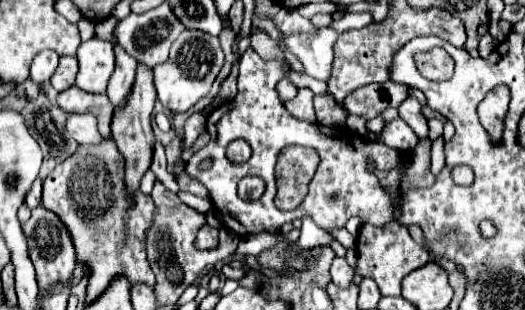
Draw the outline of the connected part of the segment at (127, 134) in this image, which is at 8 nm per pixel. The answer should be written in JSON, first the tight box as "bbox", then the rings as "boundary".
{"bbox":[112,66,156,192],"boundary":[[[138,66],[136,82],[134,82],[134,94],[130,94],[130,102],[126,102],[126,110],[118,110],[112,118],[112,138],[122,150],[122,156],[126,160],[126,186],[128,192],[136,192],[140,186],[142,174],[152,164],[152,144],[154,144],[154,132],[152,132],[152,108],[156,100],[156,88],[152,82],[152,72],[146,70],[146,66]]]}

